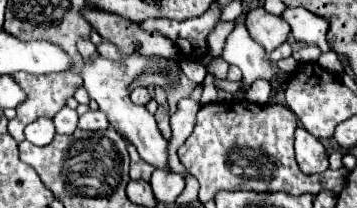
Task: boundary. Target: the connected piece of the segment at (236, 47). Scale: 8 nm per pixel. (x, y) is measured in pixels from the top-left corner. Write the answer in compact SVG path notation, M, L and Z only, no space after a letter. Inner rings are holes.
M237 24L233 28L233 32L227 38L225 48L221 52L221 58L227 64L235 64L235 66L239 66L243 70L243 80L247 82L247 90L259 78L263 78L267 82L279 80L281 86L285 86L287 80L289 80L289 74L279 70L269 60L267 50L249 36L249 32L247 32L247 28L243 24Z

